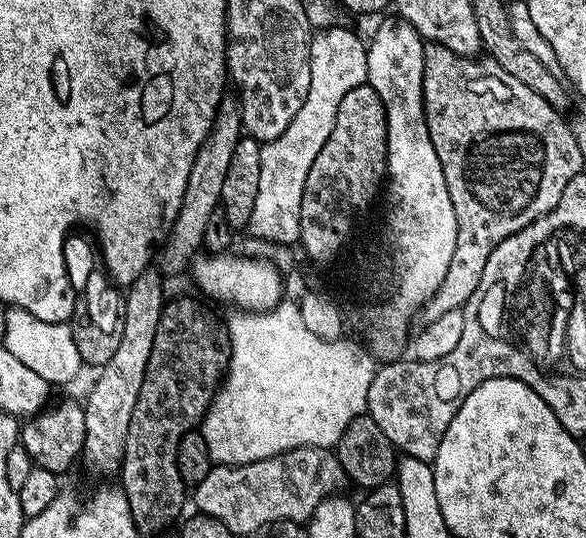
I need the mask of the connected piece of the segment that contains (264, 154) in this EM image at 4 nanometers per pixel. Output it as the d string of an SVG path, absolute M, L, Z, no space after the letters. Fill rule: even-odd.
M344 25L315 30L310 41L312 61L312 85L308 85L308 97L300 105L300 113L292 117L292 125L276 137L276 141L262 144L260 153L260 190L256 193L256 209L252 209L249 230L267 244L299 242L300 201L304 197L304 181L308 181L308 169L316 161L316 153L324 149L332 125L336 125L336 109L350 90L367 82L367 44L354 31Z

